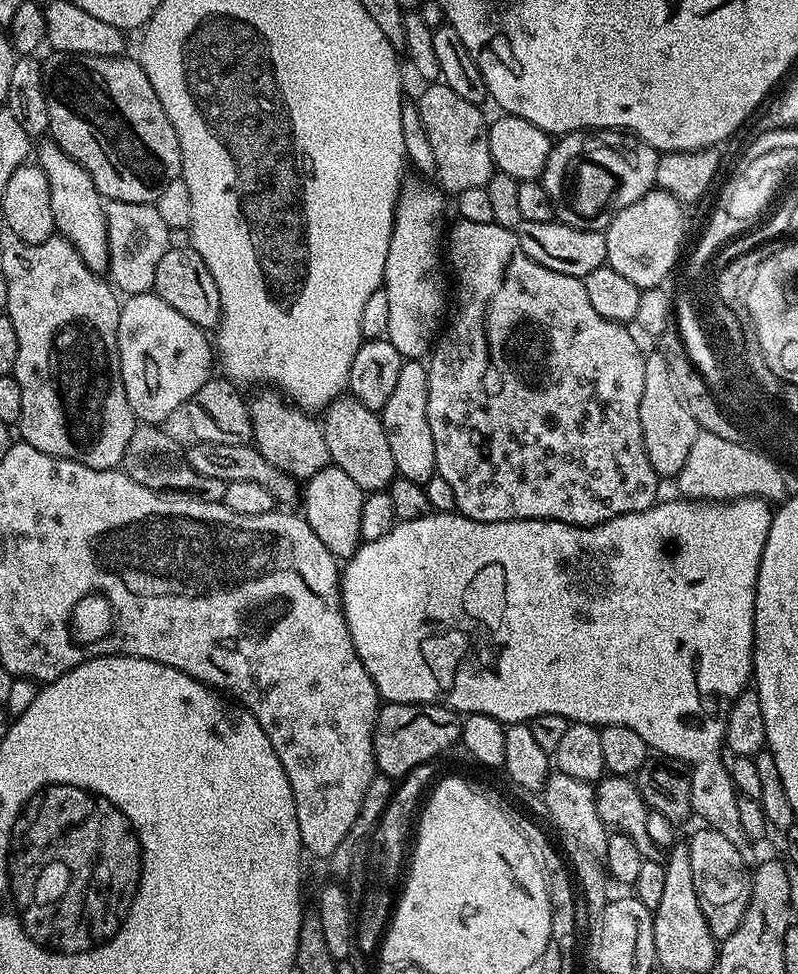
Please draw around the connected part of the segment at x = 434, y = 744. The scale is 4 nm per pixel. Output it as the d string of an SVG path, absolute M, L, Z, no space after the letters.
M385 703L376 715L376 725L372 741L374 742L374 758L379 775L389 778L403 778L407 772L420 764L435 761L439 752L444 752L460 738L461 717L451 708L443 704L390 704Z

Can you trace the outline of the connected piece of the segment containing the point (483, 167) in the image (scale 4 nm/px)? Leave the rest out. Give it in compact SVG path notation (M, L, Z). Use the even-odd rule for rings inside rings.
M432 82L418 99L422 126L434 149L435 179L445 193L455 194L462 190L474 190L487 185L492 177L494 165L490 158L488 141L489 121L484 120L481 105L466 102L450 90L443 82Z

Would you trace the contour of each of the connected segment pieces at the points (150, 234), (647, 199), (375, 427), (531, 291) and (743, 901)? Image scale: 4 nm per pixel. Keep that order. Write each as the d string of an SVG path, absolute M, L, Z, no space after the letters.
M117 200L107 201L104 213L108 231L107 275L115 291L125 297L153 291L154 273L158 271L158 262L162 262L162 254L166 254L170 247L170 229L166 222L162 222L162 214L158 214L155 204Z
M653 187L634 206L626 206L609 222L604 229L606 238L606 264L607 267L618 270L622 278L629 282L634 282L634 286L639 288L659 288L665 283L664 279L676 268L676 259L680 256L680 247L684 244L684 212L679 200L674 199L669 192L664 192L661 188Z
M341 394L328 403L328 407L322 412L322 427L329 461L335 467L346 470L346 474L350 474L350 478L354 478L354 482L358 482L358 486L365 494L383 492L396 479L398 473L394 466L394 454L390 450L390 441L386 439L384 423L381 422L377 413L362 406L362 402L358 402L358 398L354 398L351 394Z
M457 219L455 223L453 228L451 225L446 236L446 260L450 265L451 275L452 272L456 275L456 284L460 287L454 292L456 317L453 318L452 325L450 320L443 329L426 364L426 418L430 422L430 434L434 434L436 475L446 478L450 490L454 490L456 512L478 522L557 520L579 528L589 528L591 524L601 524L622 514L634 514L651 508L657 503L656 491L659 490L662 480L647 458L642 424L639 422L645 357L645 353L640 352L639 342L627 332L629 329L625 325L610 318L602 318L602 314L595 312L581 277L558 274L558 270L546 270L546 266L527 256L513 229L493 223L466 222L461 219Z
M700 826L700 829L686 840L690 850L690 870L694 870L694 890L698 894L698 906L702 906L702 914L706 918L707 925L710 926L711 934L717 940L723 940L731 936L737 930L743 916L747 912L748 900L751 898L750 872L744 869L744 856L740 853L741 847L726 834L718 834L718 830L707 826Z

